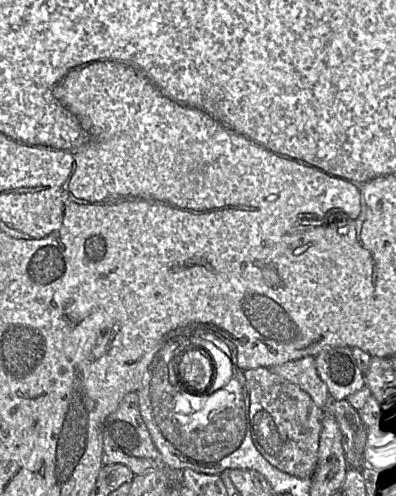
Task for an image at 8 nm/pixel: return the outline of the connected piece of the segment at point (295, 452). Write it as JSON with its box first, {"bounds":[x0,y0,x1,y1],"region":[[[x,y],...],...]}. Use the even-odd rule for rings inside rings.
{"bounds":[244,368,323,479],"region":[[[268,368],[247,369],[244,376],[250,399],[250,432],[256,449],[279,470],[302,479],[311,477],[318,462],[323,410],[306,391]]]}

